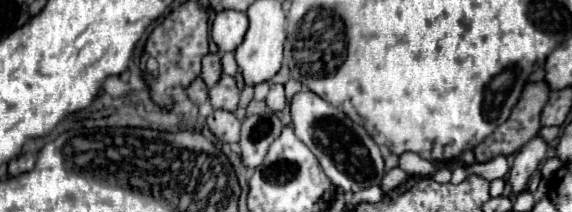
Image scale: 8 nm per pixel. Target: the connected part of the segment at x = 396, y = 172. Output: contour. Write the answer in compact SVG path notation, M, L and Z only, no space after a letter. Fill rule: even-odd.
M392 168L390 172L386 172L386 176L384 176L384 180L382 180L382 190L384 190L384 192L390 192L392 188L400 186L406 178L408 178L408 174L406 174L402 168Z

